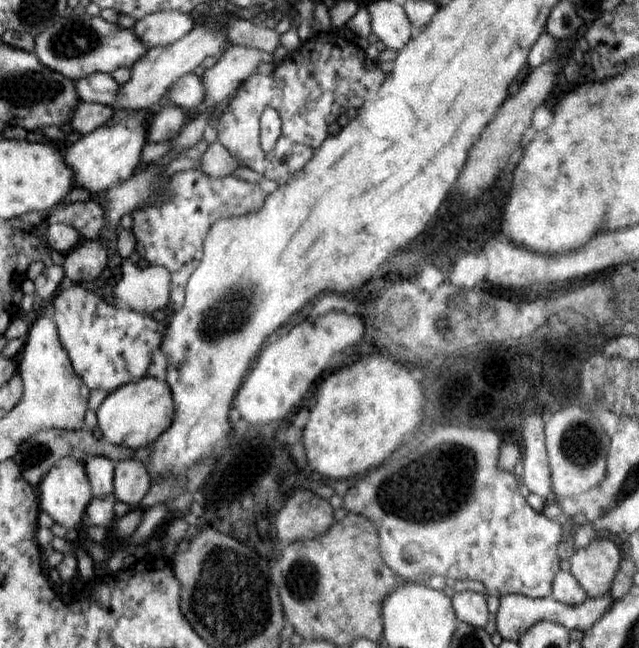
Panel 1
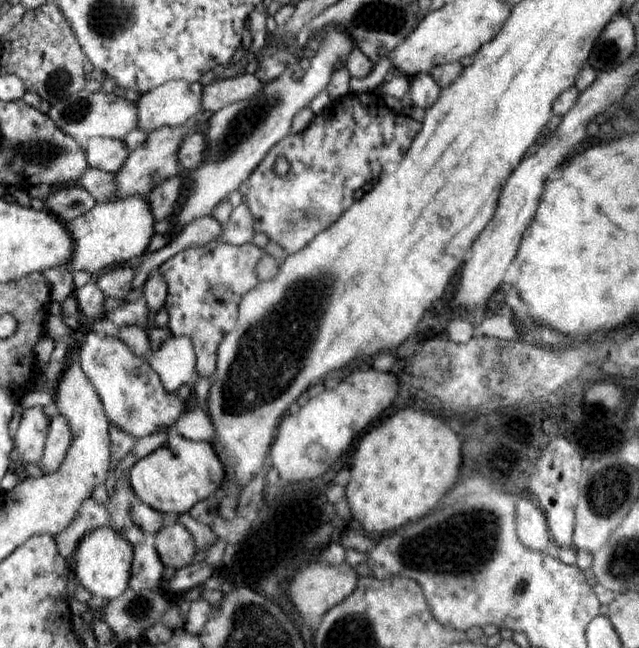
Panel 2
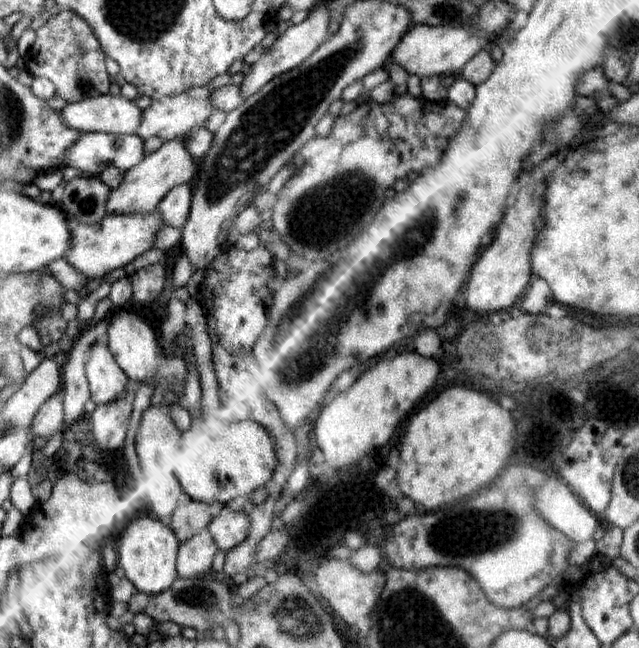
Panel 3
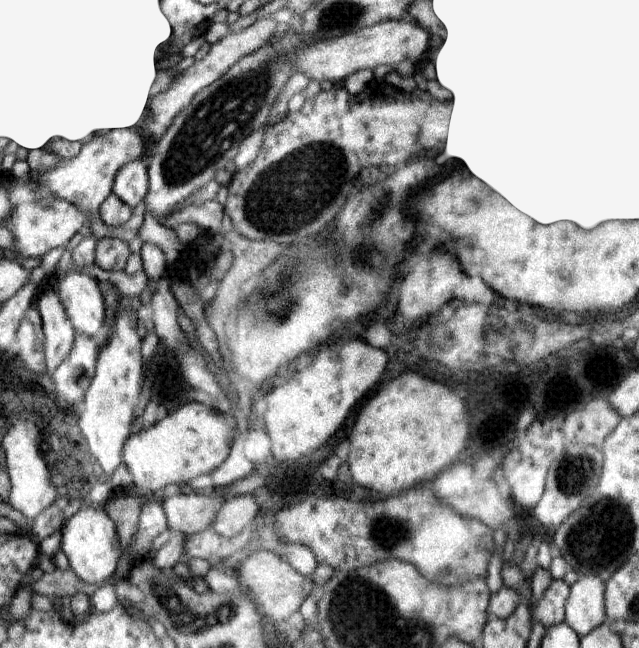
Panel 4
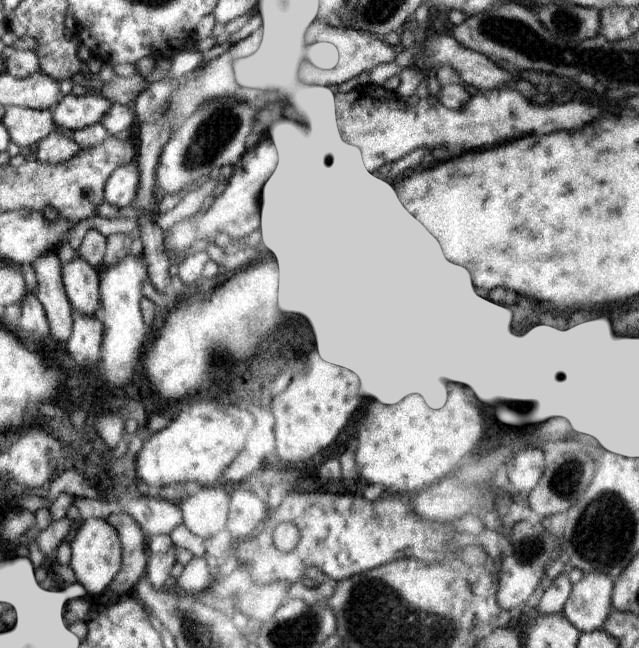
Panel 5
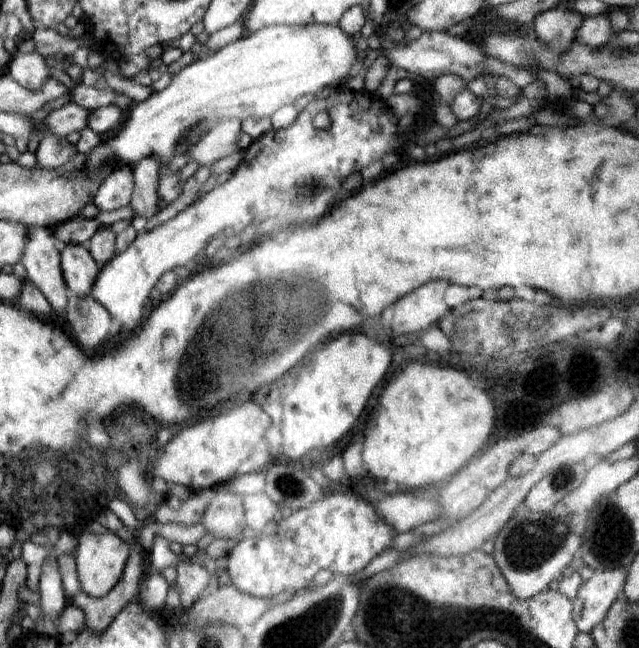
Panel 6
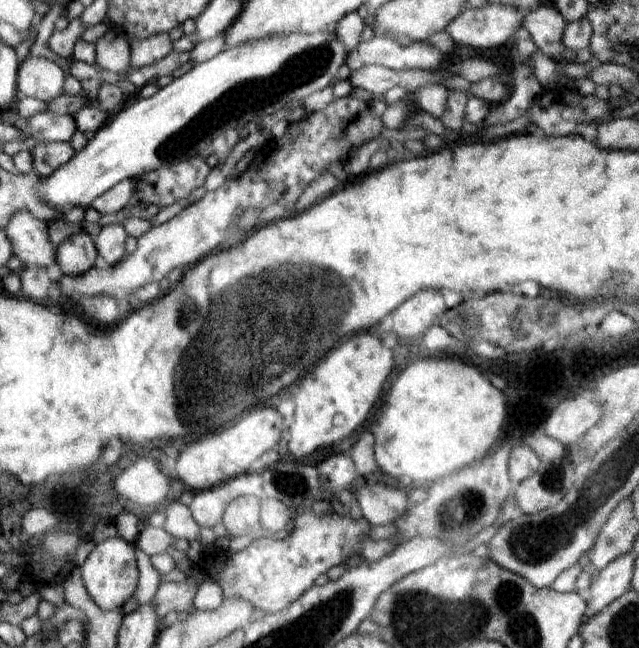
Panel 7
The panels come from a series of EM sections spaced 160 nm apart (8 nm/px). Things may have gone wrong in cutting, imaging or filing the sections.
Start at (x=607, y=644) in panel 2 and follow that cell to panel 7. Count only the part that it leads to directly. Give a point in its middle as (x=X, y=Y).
(x=616, y=579)

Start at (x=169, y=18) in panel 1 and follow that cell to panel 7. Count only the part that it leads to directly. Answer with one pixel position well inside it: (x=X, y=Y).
(x=45, y=128)

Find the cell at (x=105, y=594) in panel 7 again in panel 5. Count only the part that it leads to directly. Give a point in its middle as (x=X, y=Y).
(x=96, y=553)

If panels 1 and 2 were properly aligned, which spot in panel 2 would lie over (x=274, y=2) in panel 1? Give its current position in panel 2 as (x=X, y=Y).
(x=296, y=63)

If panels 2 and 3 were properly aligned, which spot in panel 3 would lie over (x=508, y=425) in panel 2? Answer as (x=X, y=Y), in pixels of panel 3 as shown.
(x=548, y=406)

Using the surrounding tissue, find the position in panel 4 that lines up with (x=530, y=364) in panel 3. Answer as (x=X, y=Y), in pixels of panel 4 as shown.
(x=475, y=358)

